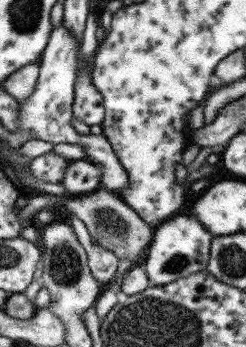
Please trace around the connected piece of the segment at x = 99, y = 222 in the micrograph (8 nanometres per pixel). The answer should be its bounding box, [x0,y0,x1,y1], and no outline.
[19,188,154,266]

